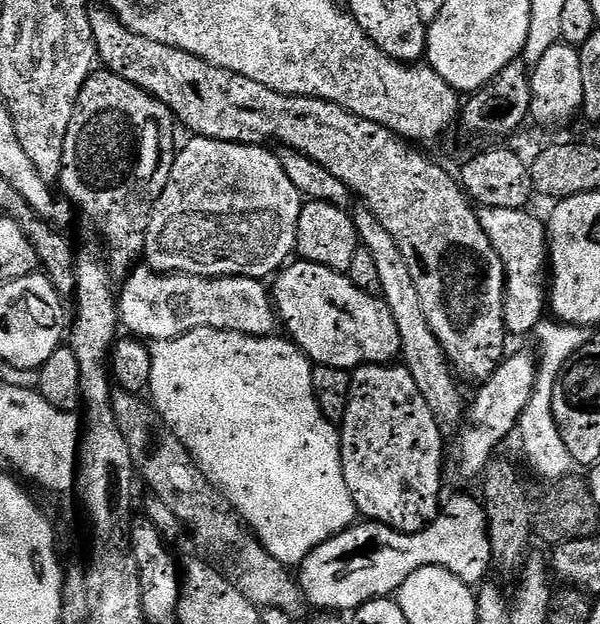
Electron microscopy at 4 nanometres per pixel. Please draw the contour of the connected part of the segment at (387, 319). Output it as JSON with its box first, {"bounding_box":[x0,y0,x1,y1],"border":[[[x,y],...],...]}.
{"bounding_box":[272,258,400,370],"border":[[[298,258],[287,263],[272,283],[272,304],[277,319],[278,316],[282,319],[283,326],[290,331],[289,339],[315,365],[353,370],[399,359],[400,333],[388,306],[377,295],[354,285],[347,273]]]}

